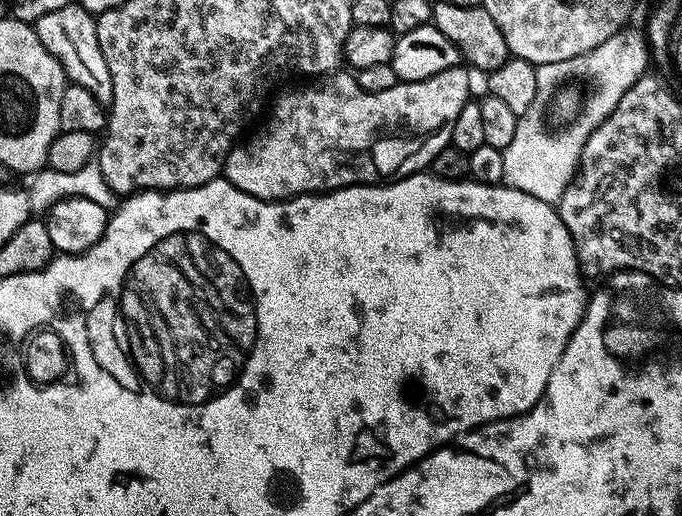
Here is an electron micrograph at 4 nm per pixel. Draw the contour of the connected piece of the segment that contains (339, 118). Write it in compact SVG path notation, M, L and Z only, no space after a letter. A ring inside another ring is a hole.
M457 66L450 70L442 70L442 74L434 74L434 78L426 78L422 82L409 84L398 82L390 86L390 90L381 90L379 94L370 94L358 86L355 75L348 70L337 70L329 75L321 76L315 82L308 82L305 88L296 88L293 92L284 92L276 101L273 99L272 113L268 116L268 125L257 136L249 135L243 142L238 142L230 150L224 163L223 179L229 180L238 190L250 194L259 200L291 200L294 196L306 196L321 192L335 192L337 188L353 188L356 184L383 184L393 180L401 180L404 176L413 176L415 172L425 171L431 165L434 154L438 150L449 147L452 143L454 121L462 114L462 106L470 102L468 96L472 92L472 80L468 77L469 69Z

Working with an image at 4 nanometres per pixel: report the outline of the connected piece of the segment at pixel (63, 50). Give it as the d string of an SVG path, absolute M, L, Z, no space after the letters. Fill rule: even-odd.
M70 2L62 6L62 10L50 10L50 14L42 14L34 22L34 27L42 46L62 62L62 70L68 75L71 83L86 86L94 98L105 106L112 102L112 79L110 66L106 66L106 58L102 58L102 46L98 46L96 33L96 16L87 12L79 2Z

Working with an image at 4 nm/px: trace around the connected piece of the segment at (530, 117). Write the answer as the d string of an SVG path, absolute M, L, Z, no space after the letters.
M643 27L619 28L606 42L602 42L586 55L566 62L536 65L538 78L537 101L548 102L556 96L558 89L565 82L572 82L575 76L585 76L592 80L592 89L583 97L579 112L571 122L565 123L556 133L544 129L544 120L540 117L541 109L534 107L518 119L518 130L514 130L514 138L510 146L502 149L502 170L504 183L514 190L522 190L526 194L534 194L534 198L542 198L542 202L553 206L559 205L562 194L570 186L570 182L578 174L582 150L586 146L586 138L590 138L597 126L622 102L622 94L638 82L638 78L646 75L650 68L648 55L648 38Z

